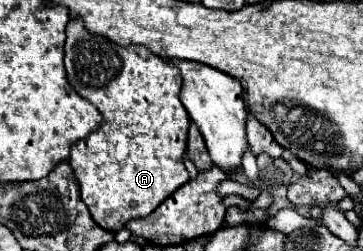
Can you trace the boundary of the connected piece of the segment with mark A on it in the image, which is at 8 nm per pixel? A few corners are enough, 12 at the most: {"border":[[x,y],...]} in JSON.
{"border":[[67,24],[65,70],[103,124],[69,164],[119,232],[189,180],[179,68]]}

